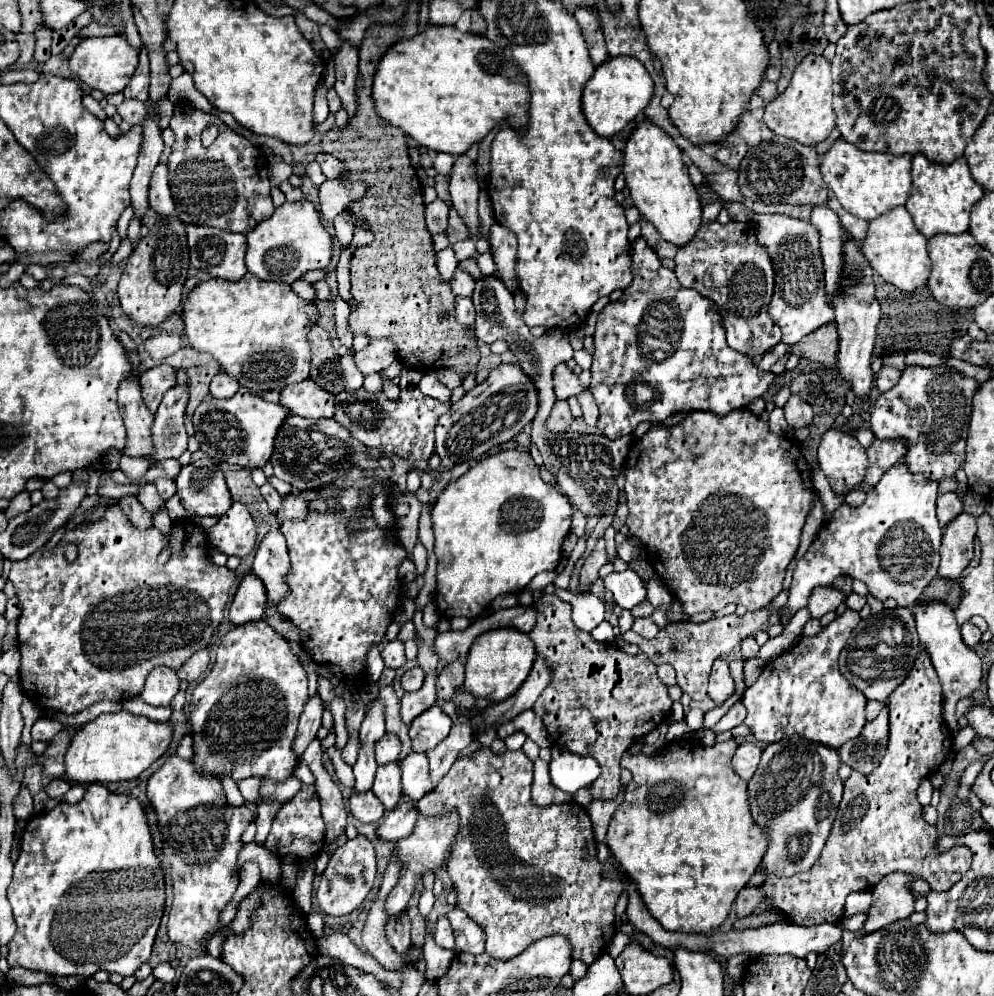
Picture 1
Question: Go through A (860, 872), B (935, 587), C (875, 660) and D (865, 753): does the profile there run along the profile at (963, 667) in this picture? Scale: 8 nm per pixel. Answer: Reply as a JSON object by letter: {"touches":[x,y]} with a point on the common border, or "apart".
{"A":{"touches":[941,689]},"B":{"touches":[937,601]},"C":{"touches":[915,626]},"D":"apart"}

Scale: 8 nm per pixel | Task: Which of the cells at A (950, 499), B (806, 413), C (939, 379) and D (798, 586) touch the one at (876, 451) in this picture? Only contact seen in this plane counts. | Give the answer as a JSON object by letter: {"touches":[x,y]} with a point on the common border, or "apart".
{"A":"apart","B":"apart","C":{"touches":[899,439]},"D":{"touches":[886,471]}}

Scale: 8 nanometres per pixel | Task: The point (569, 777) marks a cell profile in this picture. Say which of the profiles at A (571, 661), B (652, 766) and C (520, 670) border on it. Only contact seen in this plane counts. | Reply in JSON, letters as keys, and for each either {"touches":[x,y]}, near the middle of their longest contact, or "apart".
{"A":{"touches":[582,755]},"B":"apart","C":"apart"}

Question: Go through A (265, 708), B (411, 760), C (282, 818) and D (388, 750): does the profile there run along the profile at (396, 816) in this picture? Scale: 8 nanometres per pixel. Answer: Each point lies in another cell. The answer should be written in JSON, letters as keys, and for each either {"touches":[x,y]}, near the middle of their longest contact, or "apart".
{"A":"apart","B":{"touches":[409,800]},"C":"apart","D":"apart"}

